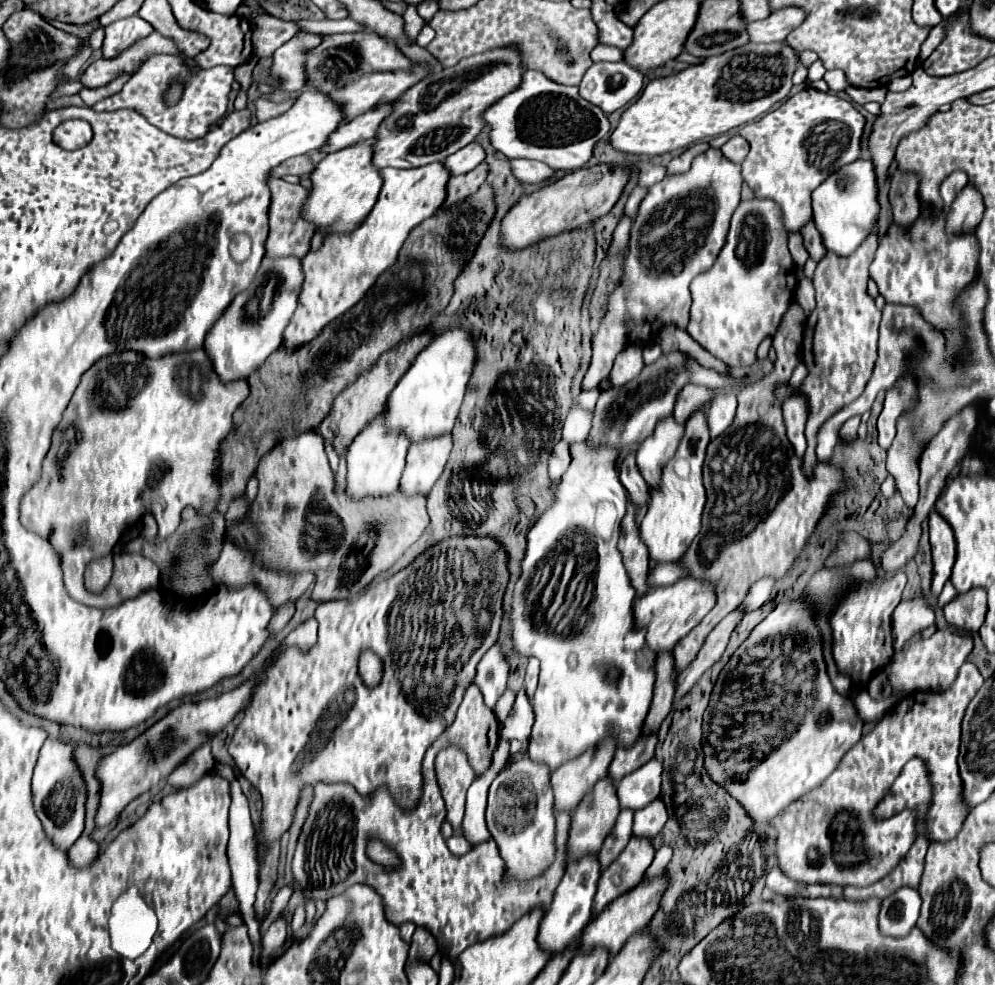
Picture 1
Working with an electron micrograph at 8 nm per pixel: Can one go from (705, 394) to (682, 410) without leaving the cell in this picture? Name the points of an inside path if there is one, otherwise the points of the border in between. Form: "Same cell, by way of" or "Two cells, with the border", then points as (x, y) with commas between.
Same cell, by way of (692, 400)

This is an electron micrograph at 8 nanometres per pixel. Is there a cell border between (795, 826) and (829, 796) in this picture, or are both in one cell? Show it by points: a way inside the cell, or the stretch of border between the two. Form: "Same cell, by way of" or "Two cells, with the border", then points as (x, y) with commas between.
Same cell, by way of (802, 826)

